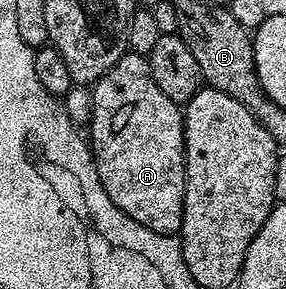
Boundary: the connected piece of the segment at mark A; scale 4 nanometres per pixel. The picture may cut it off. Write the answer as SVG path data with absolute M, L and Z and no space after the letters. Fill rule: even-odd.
M126 51L107 74L98 78L91 91L93 113L87 124L90 129L87 136L91 141L99 182L103 182L107 198L111 198L123 214L135 218L139 226L147 226L147 230L155 230L159 234L177 236L185 209L185 118L182 109L174 100L167 98L159 86L155 86L148 59L138 52Z

